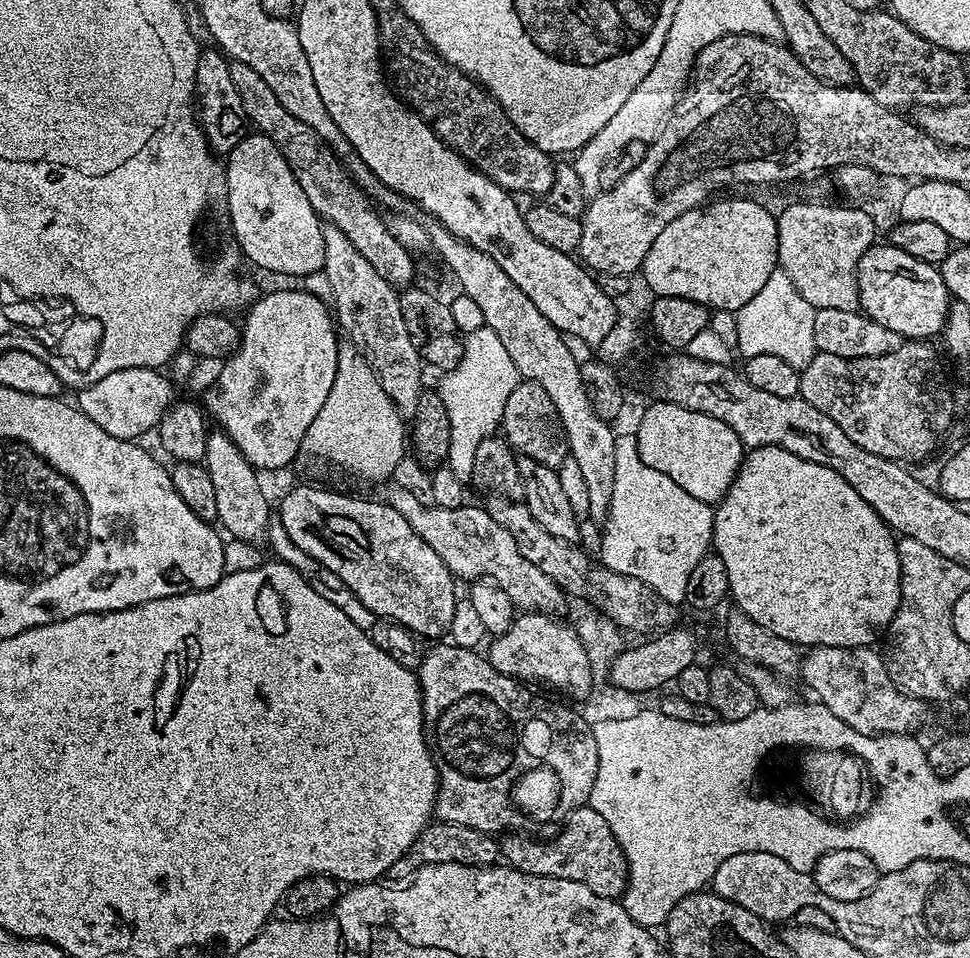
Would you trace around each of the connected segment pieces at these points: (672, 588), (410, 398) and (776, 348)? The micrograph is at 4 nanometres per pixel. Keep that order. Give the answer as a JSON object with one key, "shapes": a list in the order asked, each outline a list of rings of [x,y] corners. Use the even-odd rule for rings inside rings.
{"shapes":[[[[621,435],[616,449],[616,481],[608,519],[603,525],[600,556],[605,568],[638,578],[666,602],[685,603],[690,574],[712,548],[713,505],[686,494],[678,482],[658,474],[642,458],[631,435]]],[[[333,224],[323,225],[325,236],[325,260],[323,274],[328,280],[328,290],[330,293],[330,304],[334,309],[334,318],[338,323],[339,329],[345,332],[347,343],[352,344],[358,351],[363,354],[364,361],[371,366],[382,390],[394,402],[394,406],[400,412],[401,417],[411,418],[414,410],[418,406],[418,398],[422,391],[420,385],[420,368],[422,361],[414,342],[410,338],[410,330],[406,330],[406,318],[402,318],[402,306],[400,305],[401,297],[397,289],[366,258],[362,258],[362,253],[355,248],[354,242],[342,234]]],[[[777,270],[770,274],[770,279],[762,285],[762,290],[746,302],[734,314],[736,320],[735,347],[741,357],[747,358],[754,354],[778,354],[778,358],[786,358],[790,366],[803,370],[810,358],[817,353],[814,342],[814,306],[798,294],[798,286],[790,280],[790,274]]]]}

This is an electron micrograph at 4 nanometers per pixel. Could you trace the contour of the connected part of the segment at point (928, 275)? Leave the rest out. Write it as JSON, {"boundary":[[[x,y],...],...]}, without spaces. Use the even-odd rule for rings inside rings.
{"boundary":[[[877,242],[866,250],[866,254],[862,254],[856,277],[860,308],[871,320],[886,326],[886,330],[894,330],[899,336],[910,340],[928,340],[939,337],[943,333],[950,307],[950,297],[946,282],[937,265],[922,262],[914,258],[914,254],[906,254],[906,250],[898,250],[890,242],[884,242],[884,244]]]}

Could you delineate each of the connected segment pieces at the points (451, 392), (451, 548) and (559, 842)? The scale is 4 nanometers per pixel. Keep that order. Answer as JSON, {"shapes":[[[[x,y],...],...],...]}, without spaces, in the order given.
{"shapes":[[[[485,327],[464,336],[464,357],[456,368],[447,369],[441,376],[444,377],[438,391],[442,402],[446,402],[452,427],[446,464],[460,480],[467,481],[476,471],[474,453],[486,437],[497,435],[506,410],[506,398],[521,384],[522,377],[498,334]]],[[[392,486],[389,489],[382,500],[410,522],[414,533],[433,547],[454,577],[467,582],[481,578],[495,580],[496,585],[510,594],[513,607],[521,611],[558,612],[563,598],[560,585],[542,574],[538,566],[522,558],[522,550],[518,550],[518,542],[514,542],[514,534],[510,534],[506,526],[498,526],[487,507],[475,508],[472,502],[468,502],[463,508],[437,508],[435,504],[414,498],[414,494],[401,488]]],[[[585,806],[567,813],[565,820],[568,821],[564,829],[553,840],[505,835],[500,840],[500,854],[507,867],[535,876],[582,882],[602,898],[620,900],[628,889],[628,863],[622,854],[622,846],[618,846],[618,838],[614,838],[614,830],[606,826],[606,818],[602,818],[598,810]]]]}

